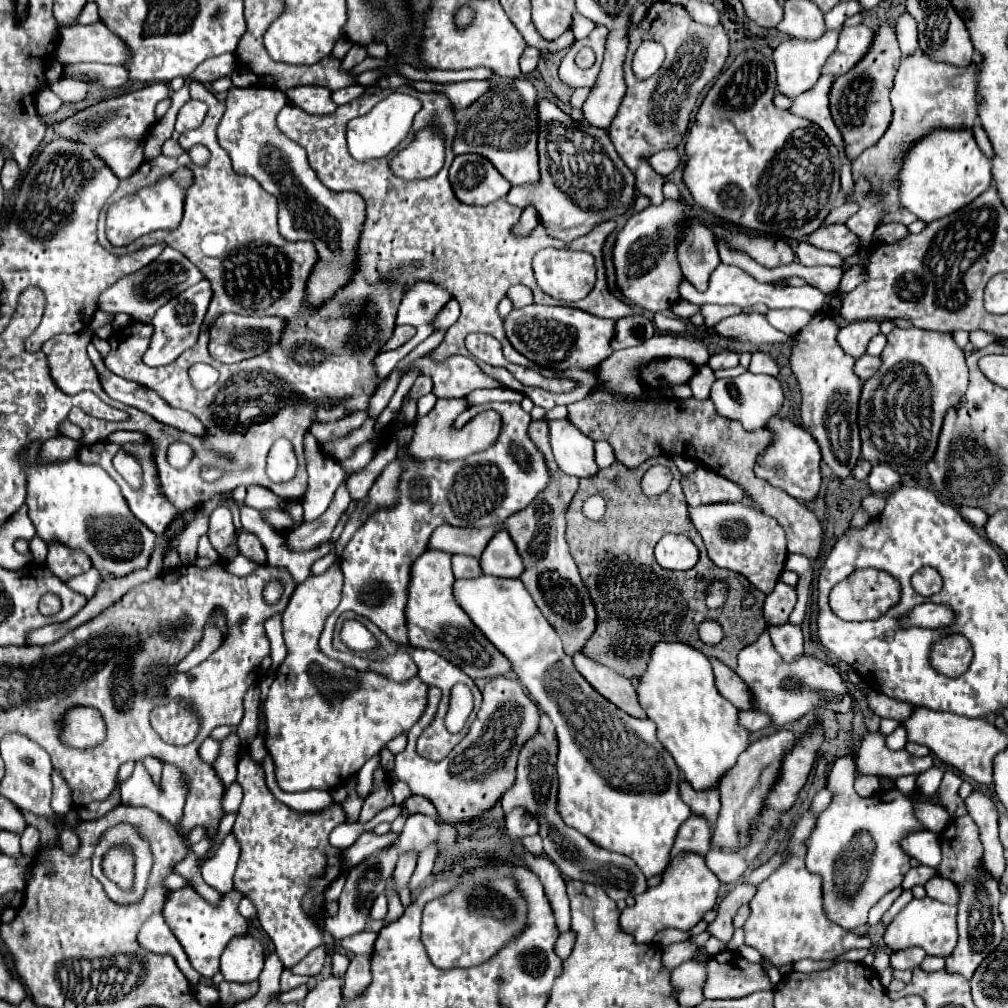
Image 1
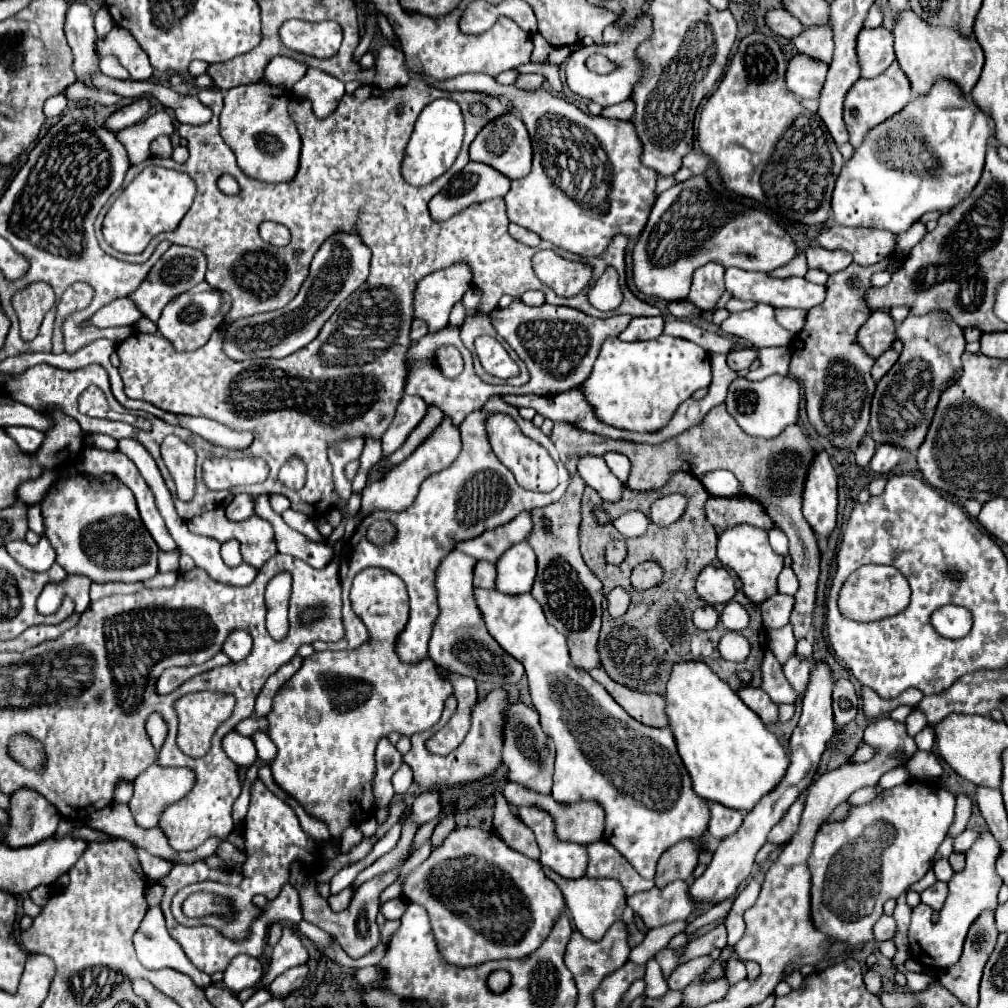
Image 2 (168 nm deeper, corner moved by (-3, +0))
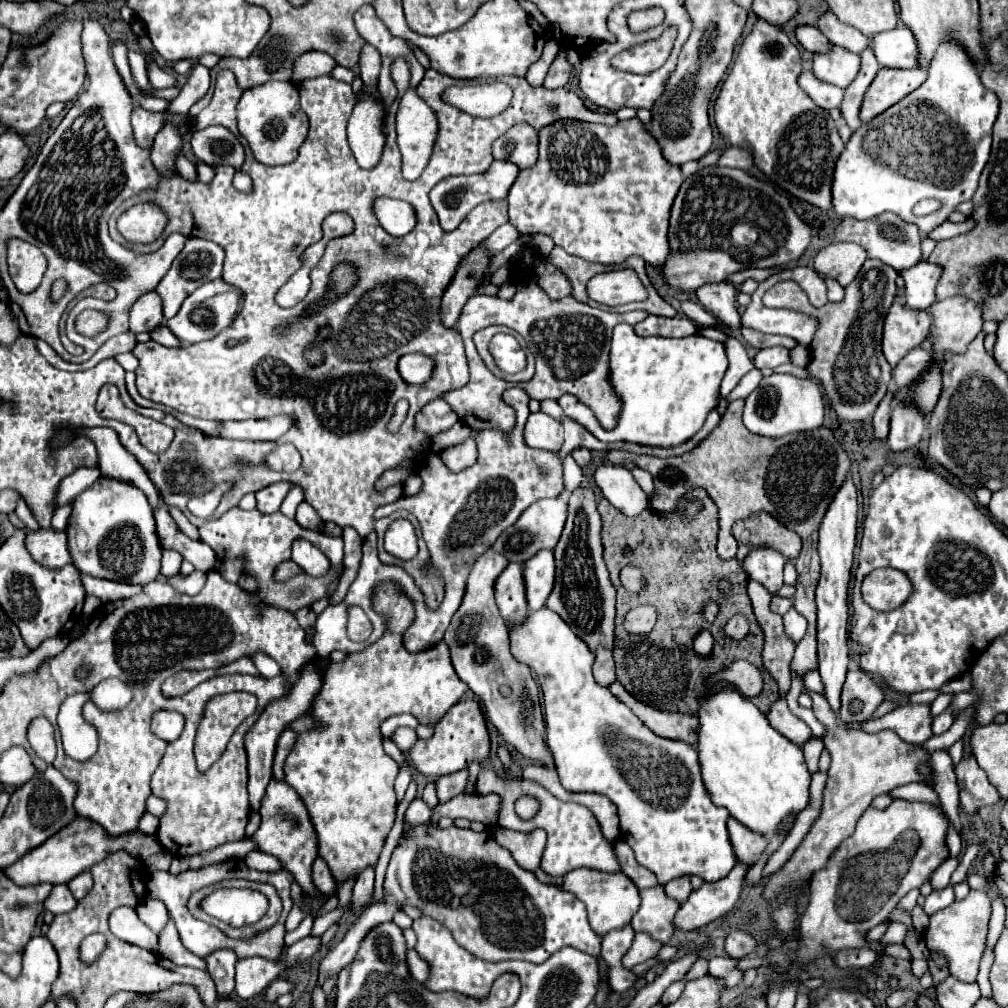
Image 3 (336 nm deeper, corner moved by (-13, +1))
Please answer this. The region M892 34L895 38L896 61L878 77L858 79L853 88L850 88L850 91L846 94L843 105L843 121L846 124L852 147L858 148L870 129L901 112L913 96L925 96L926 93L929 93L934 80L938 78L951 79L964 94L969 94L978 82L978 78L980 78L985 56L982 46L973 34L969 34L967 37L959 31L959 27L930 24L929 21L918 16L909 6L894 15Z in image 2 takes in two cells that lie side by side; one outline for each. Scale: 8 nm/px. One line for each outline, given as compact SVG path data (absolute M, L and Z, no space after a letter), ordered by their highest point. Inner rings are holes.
M909 6L894 15L892 34L895 38L896 62L908 77L913 96L925 96L926 93L930 92L934 80L938 78L951 79L964 94L969 94L978 82L984 66L985 56L982 46L973 34L969 34L967 37L959 31L959 27L930 24L929 21L918 16Z
M896 61L878 77L858 79L846 94L843 105L843 121L852 147L858 148L870 129L901 112L912 98L911 83Z

